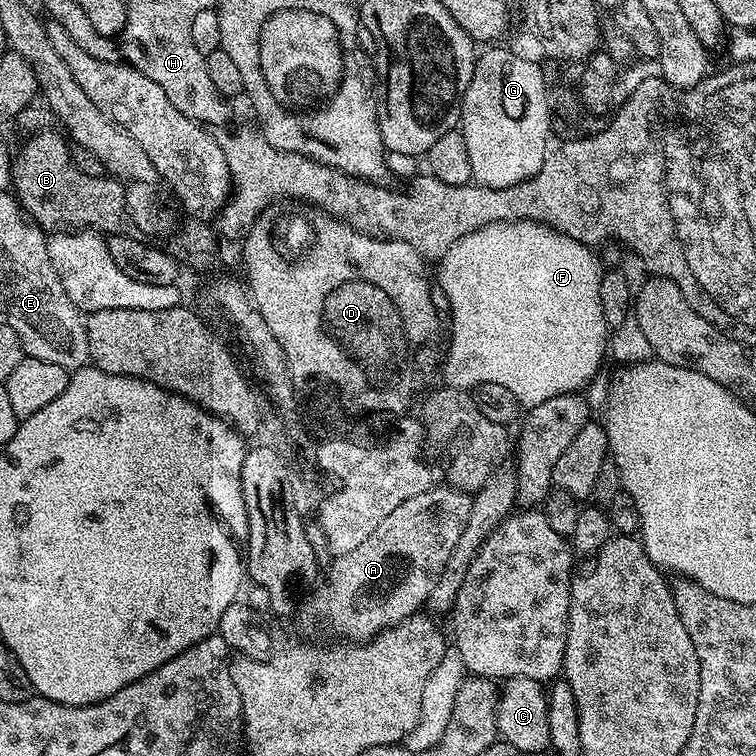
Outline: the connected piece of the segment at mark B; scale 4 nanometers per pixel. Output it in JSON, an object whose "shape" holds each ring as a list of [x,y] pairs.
{"shape":[[[36,130],[15,153],[12,162],[11,191],[24,210],[25,216],[45,230],[60,230],[67,226],[72,230],[95,230],[101,234],[128,234],[133,231],[134,223],[128,213],[125,185],[116,177],[103,174],[92,176],[84,172],[81,165],[68,153],[69,141],[54,130]]]}

